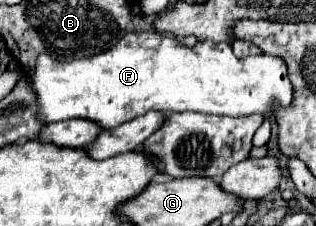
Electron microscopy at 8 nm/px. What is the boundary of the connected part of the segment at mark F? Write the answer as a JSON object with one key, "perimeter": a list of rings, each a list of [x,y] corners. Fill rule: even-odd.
{"perimeter":[[[130,31],[126,33],[116,47],[94,55],[80,57],[68,63],[52,59],[48,53],[40,53],[36,59],[36,69],[28,77],[30,89],[36,95],[38,119],[42,123],[54,123],[64,119],[88,119],[102,129],[114,129],[134,117],[140,117],[148,111],[196,111],[206,115],[230,115],[244,117],[252,113],[262,113],[272,117],[272,105],[278,101],[282,107],[288,107],[292,101],[292,85],[288,81],[288,69],[284,61],[270,55],[256,55],[246,59],[236,59],[230,45],[204,41],[194,47],[180,45],[172,37],[164,37],[158,31]]]}

